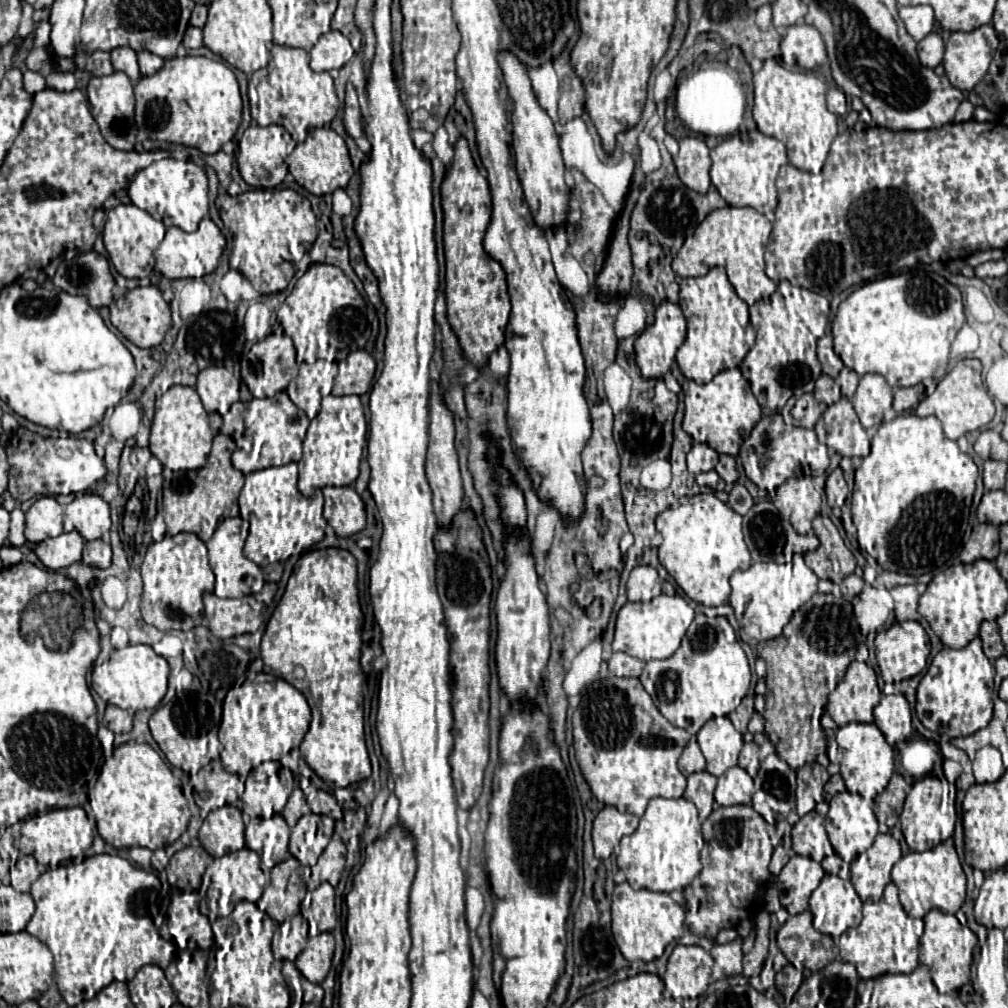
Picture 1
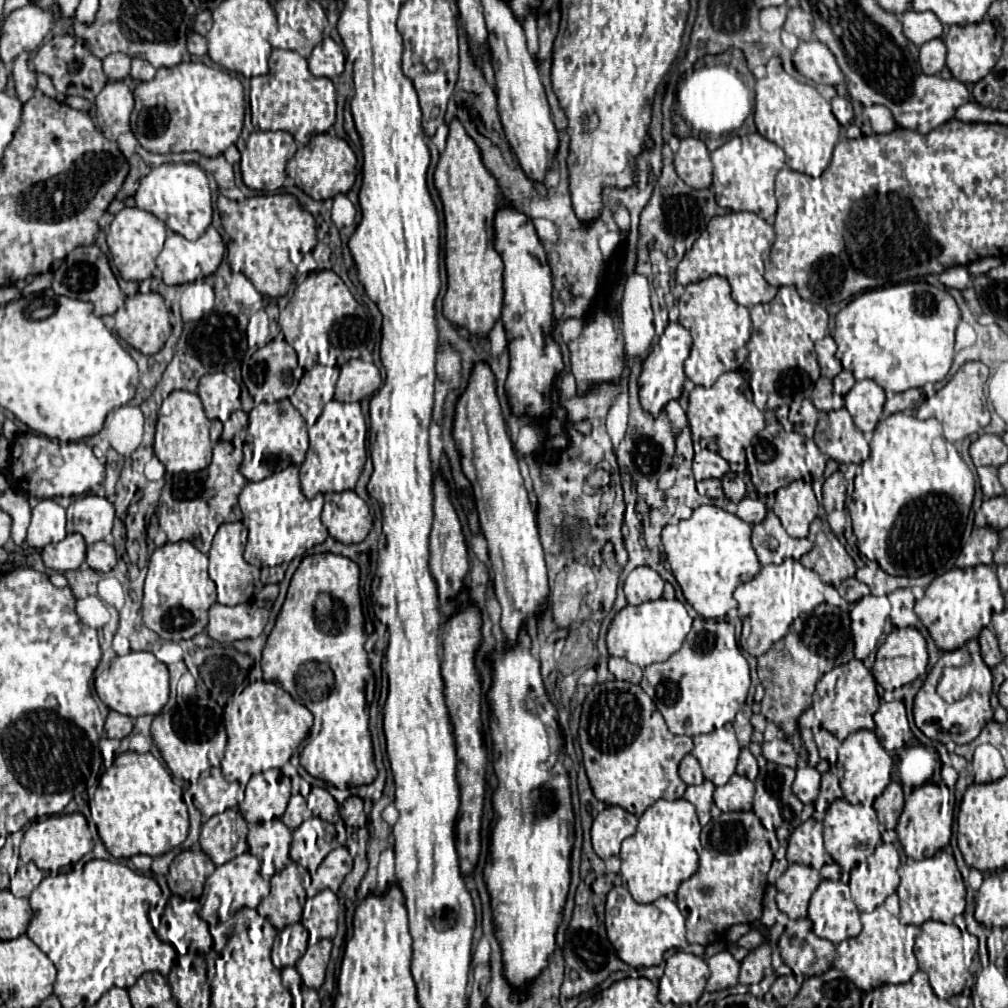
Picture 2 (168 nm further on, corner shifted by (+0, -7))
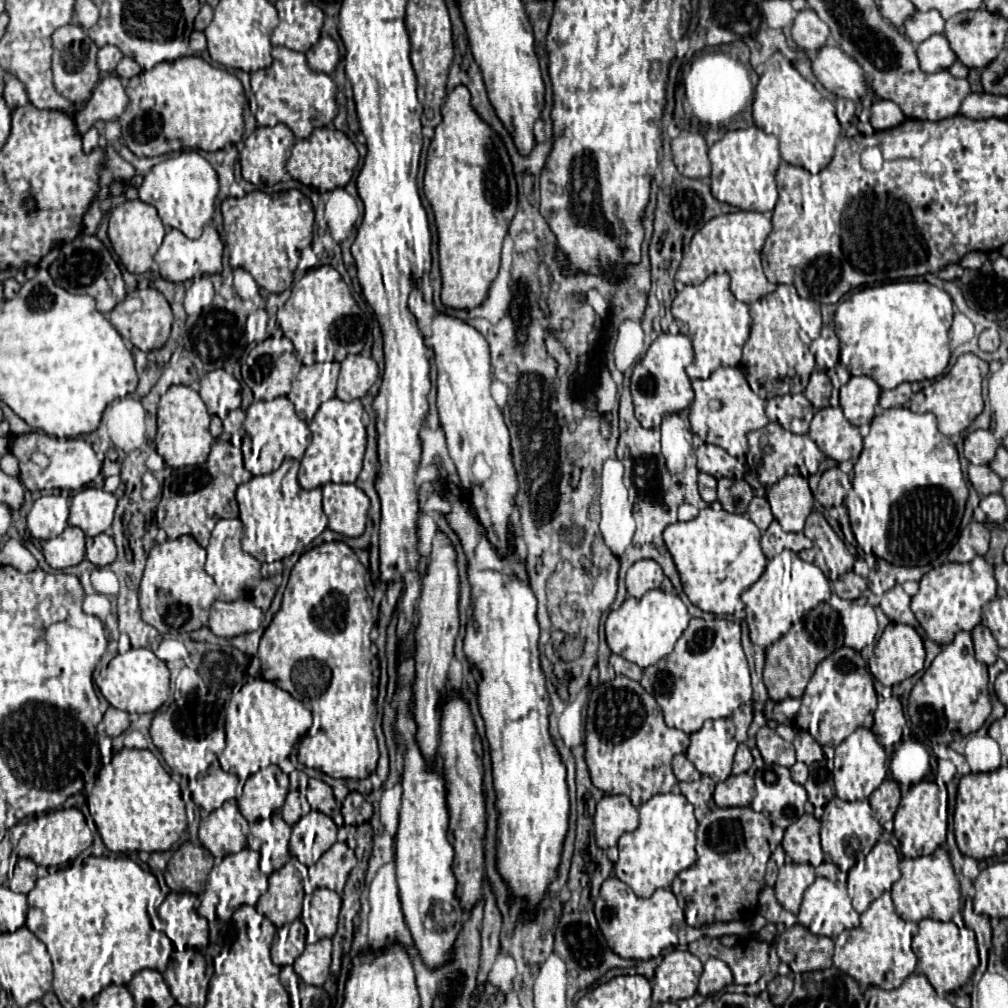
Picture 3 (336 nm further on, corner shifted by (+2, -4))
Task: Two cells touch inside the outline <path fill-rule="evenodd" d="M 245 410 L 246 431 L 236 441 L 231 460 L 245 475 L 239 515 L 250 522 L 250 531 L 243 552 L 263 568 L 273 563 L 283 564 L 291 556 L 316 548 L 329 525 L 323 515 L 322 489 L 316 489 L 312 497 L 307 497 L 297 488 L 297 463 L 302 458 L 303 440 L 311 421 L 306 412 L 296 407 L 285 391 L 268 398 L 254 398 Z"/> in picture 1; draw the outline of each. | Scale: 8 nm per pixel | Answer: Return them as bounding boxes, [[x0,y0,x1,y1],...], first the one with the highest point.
[[231,391,311,475],[239,463,329,566]]

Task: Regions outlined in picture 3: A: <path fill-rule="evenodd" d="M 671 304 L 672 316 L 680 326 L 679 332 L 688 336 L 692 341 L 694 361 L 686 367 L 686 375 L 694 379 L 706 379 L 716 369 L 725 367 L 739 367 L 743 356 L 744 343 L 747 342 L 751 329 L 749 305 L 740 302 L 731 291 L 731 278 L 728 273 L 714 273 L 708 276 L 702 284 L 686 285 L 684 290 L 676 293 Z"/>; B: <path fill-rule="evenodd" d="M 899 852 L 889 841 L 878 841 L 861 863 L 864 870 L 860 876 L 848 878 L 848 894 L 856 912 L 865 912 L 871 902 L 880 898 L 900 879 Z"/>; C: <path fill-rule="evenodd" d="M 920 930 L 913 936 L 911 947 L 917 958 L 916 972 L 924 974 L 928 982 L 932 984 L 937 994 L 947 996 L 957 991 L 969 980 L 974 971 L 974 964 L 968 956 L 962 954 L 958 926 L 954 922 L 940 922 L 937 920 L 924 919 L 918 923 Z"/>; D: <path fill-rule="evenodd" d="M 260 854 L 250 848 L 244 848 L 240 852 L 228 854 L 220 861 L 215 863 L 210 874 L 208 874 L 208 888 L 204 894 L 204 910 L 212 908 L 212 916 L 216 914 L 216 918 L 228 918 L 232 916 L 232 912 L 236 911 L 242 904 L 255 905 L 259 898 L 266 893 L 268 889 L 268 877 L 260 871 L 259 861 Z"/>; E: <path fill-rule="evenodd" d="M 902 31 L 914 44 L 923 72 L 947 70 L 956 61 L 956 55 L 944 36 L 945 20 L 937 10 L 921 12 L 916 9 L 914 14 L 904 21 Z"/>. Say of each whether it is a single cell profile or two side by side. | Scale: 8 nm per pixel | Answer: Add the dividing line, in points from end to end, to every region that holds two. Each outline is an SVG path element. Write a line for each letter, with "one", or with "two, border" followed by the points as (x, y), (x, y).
A: one
B: one
C: one
D: one
E: two, border (943, 33), (933, 33), (915, 47)

